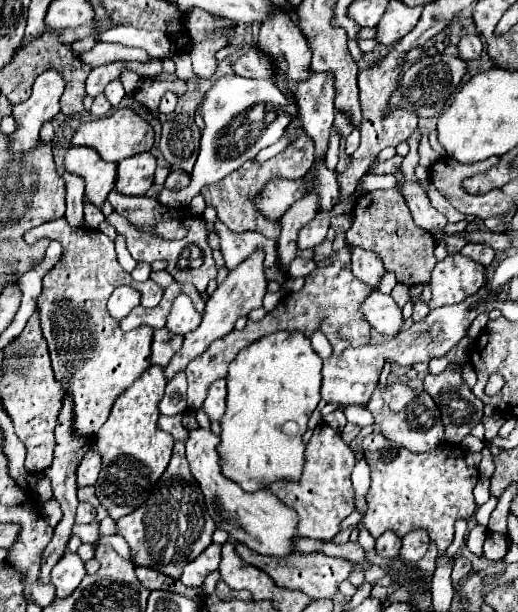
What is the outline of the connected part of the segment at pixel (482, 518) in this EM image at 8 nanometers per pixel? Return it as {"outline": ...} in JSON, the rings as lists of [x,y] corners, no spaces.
{"outline":[[[491,497],[487,503],[483,503],[483,505],[475,511],[475,519],[477,519],[477,523],[479,523],[479,525],[487,527],[487,521],[489,521],[491,511],[495,509],[495,503],[497,503],[497,499],[495,499],[495,497]]]}

